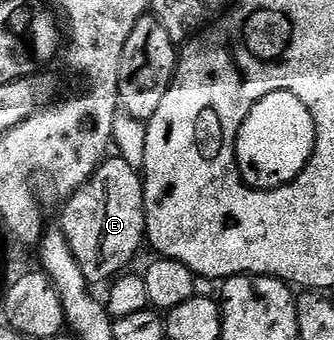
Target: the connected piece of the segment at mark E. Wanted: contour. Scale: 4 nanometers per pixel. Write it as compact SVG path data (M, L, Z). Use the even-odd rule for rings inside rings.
M109 157L97 172L63 204L59 230L71 245L79 269L90 284L108 284L122 274L137 255L145 237L145 185L138 168L127 165L119 157Z

